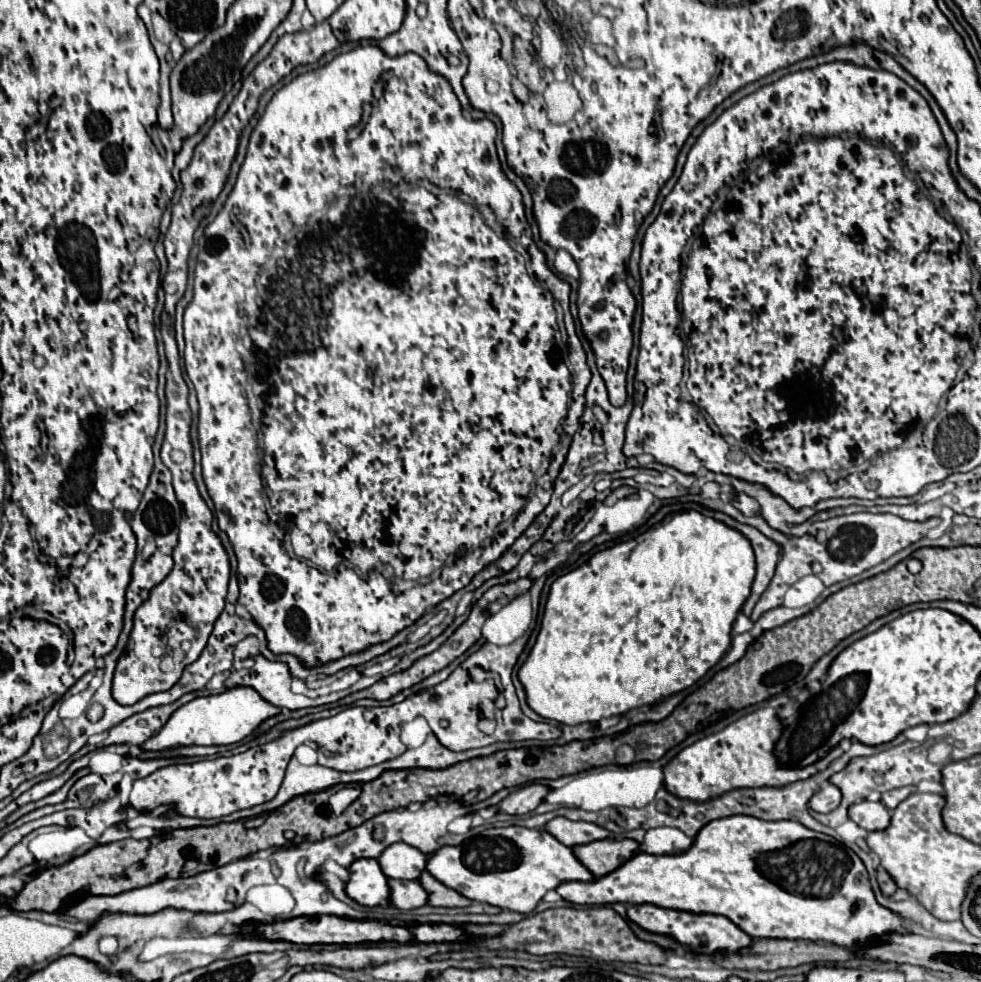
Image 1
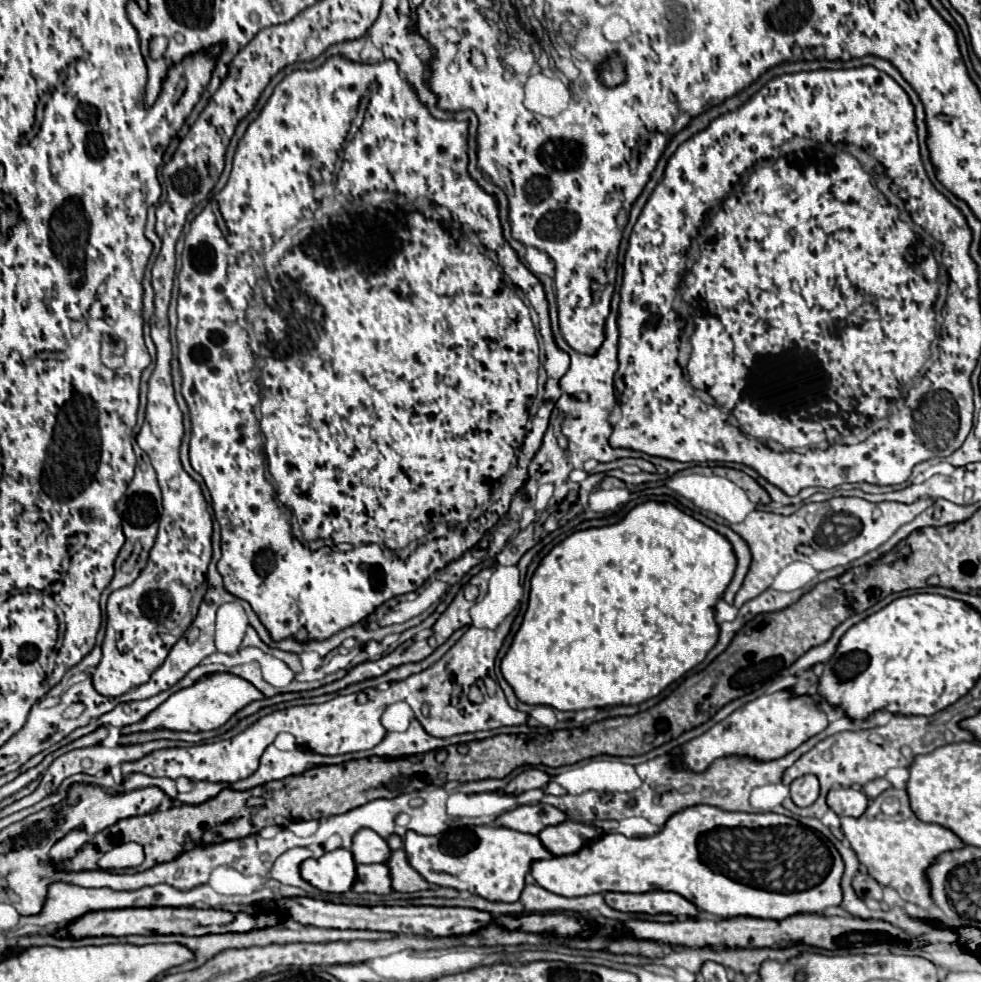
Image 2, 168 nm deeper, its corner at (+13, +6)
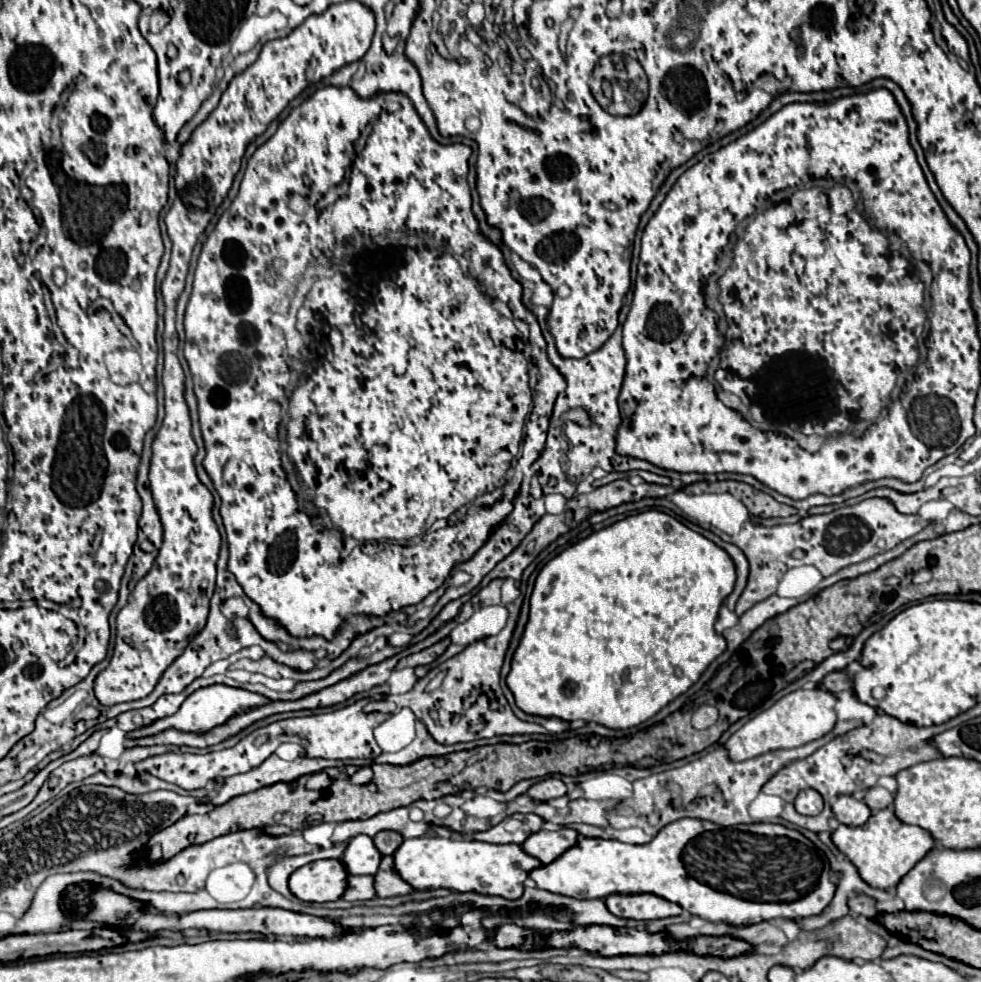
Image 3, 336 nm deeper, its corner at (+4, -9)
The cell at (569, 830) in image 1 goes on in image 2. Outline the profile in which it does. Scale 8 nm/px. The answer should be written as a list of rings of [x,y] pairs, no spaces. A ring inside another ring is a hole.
[[[533,804],[533,806],[521,806],[511,812],[501,814],[495,824],[505,826],[511,830],[527,832],[527,834],[539,834],[547,826],[557,826],[567,820],[567,814],[557,810],[555,806],[549,804]]]

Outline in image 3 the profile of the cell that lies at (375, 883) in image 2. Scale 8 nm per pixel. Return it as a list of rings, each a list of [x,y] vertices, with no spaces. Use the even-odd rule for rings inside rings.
[[[348,875],[346,879],[346,891],[342,899],[346,901],[368,901],[374,899],[374,877],[370,875]]]

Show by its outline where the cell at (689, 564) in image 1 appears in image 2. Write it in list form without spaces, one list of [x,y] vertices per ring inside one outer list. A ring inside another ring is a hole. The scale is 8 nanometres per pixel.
[[[643,502],[635,506],[621,522],[613,526],[603,528],[589,528],[571,534],[563,542],[559,542],[539,564],[531,578],[531,596],[529,596],[529,608],[525,612],[523,624],[501,660],[501,674],[509,682],[509,686],[515,690],[517,698],[531,706],[551,706],[563,712],[575,712],[585,708],[605,708],[613,704],[641,704],[653,696],[657,696],[661,690],[665,690],[669,684],[679,680],[685,672],[689,672],[693,666],[705,660],[709,650],[717,644],[719,626],[715,622],[715,604],[721,600],[725,588],[729,586],[729,580],[733,578],[733,572],[737,568],[737,558],[733,556],[733,546],[725,536],[715,532],[713,528],[705,526],[703,522],[695,520],[693,516],[681,512],[673,504],[661,504],[661,502]]]

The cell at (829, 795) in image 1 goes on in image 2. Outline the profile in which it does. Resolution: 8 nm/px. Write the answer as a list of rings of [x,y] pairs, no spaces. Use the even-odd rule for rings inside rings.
[[[801,776],[791,782],[791,800],[797,806],[811,806],[819,796],[819,780],[817,776]]]

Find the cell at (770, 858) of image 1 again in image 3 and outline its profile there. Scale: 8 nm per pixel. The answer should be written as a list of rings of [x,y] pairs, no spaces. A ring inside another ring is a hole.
[[[678,819],[674,823],[668,823],[666,827],[662,827],[652,841],[644,843],[644,845],[626,845],[620,841],[610,841],[610,839],[594,839],[594,837],[586,837],[586,835],[578,835],[576,843],[566,849],[560,857],[556,857],[552,863],[548,865],[540,865],[536,869],[530,871],[530,877],[536,881],[536,885],[540,889],[546,889],[550,893],[560,893],[560,895],[568,895],[568,897],[576,897],[576,899],[606,899],[606,895],[612,893],[654,893],[660,895],[668,901],[678,903],[682,909],[686,909],[688,913],[706,919],[706,921],[726,921],[730,925],[750,925],[750,923],[760,923],[766,919],[796,919],[796,917],[810,917],[810,915],[818,915],[824,911],[824,907],[832,901],[836,885],[832,883],[832,873],[830,873],[830,865],[828,859],[824,857],[824,853],[820,849],[816,849],[802,833],[782,827],[782,825],[770,825],[770,823],[752,823],[752,825],[734,825],[734,827],[720,827],[714,825],[710,821],[702,821],[702,819]]]

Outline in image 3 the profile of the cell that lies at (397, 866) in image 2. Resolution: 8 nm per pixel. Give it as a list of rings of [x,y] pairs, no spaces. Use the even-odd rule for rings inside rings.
[[[384,855],[380,859],[380,867],[374,875],[374,889],[378,897],[394,897],[394,895],[406,895],[414,889],[394,871],[394,861],[390,855]]]

